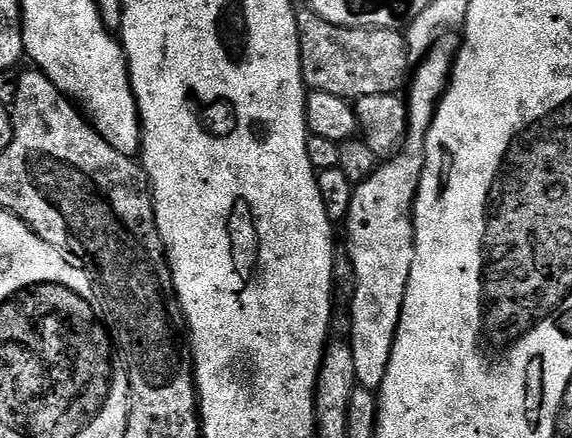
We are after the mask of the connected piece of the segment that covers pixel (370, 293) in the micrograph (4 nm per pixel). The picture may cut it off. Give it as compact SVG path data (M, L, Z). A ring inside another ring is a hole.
M451 36L439 38L423 61L414 67L409 78L409 89L405 94L409 119L407 141L403 143L403 148L398 154L386 159L382 164L376 165L373 176L369 176L356 185L353 192L353 204L345 219L347 238L355 245L352 250L349 250L349 257L357 276L356 296L351 301L349 341L353 352L353 365L357 368L357 380L359 386L365 390L378 391L380 384L385 380L385 372L389 372L389 360L393 352L397 324L401 316L411 269L415 263L415 219L413 211L415 197L419 192L421 176L423 175L423 150L427 141L427 130L430 129L431 122L434 121L436 111L439 108L439 102L442 101L443 94L447 91L457 55L456 39L454 42L449 37Z

